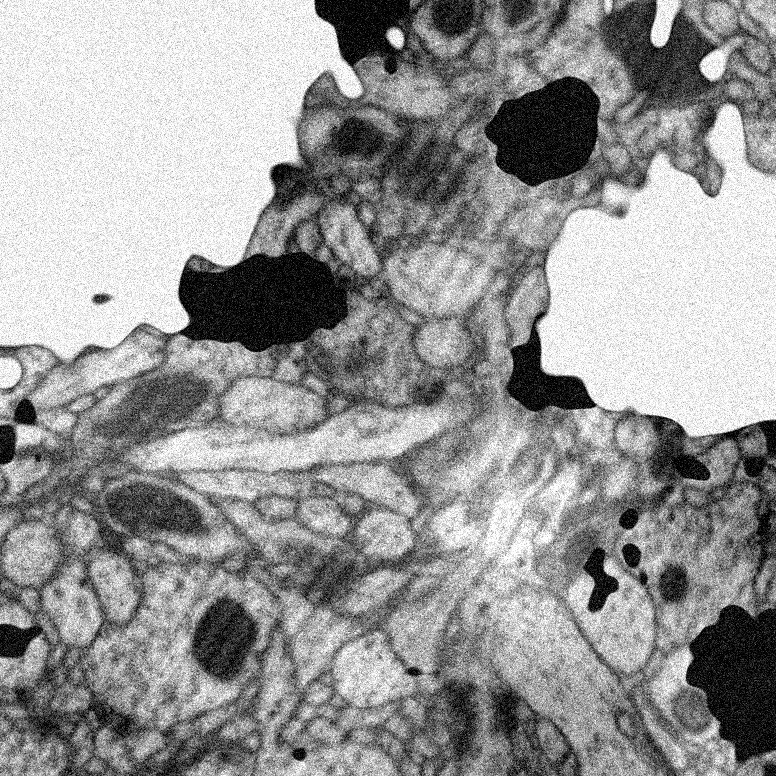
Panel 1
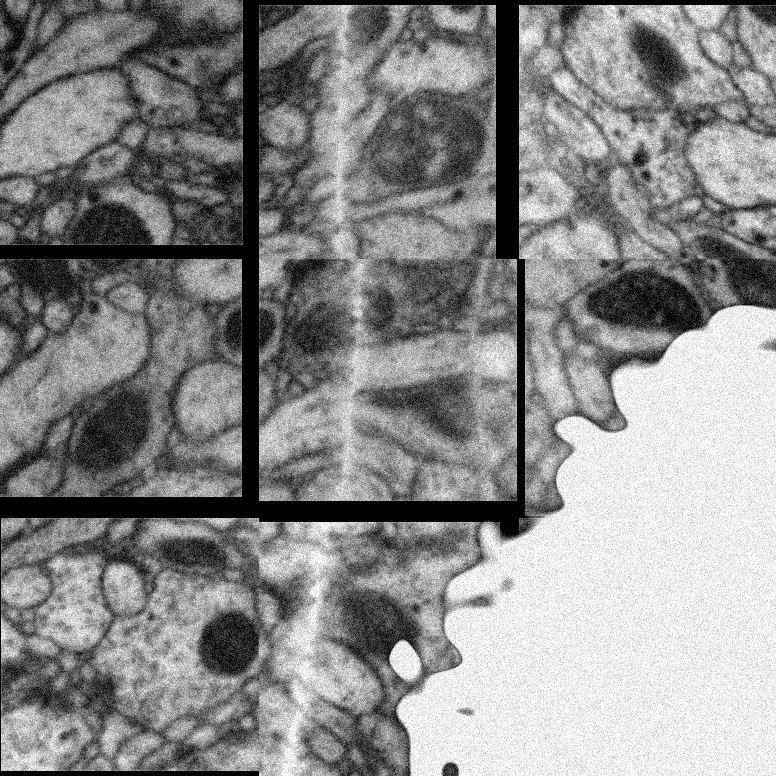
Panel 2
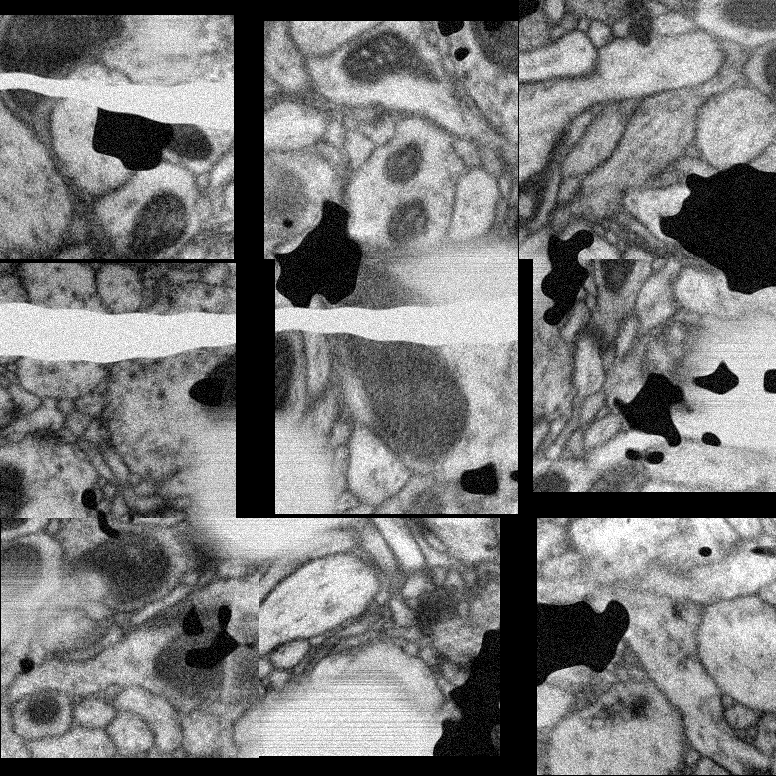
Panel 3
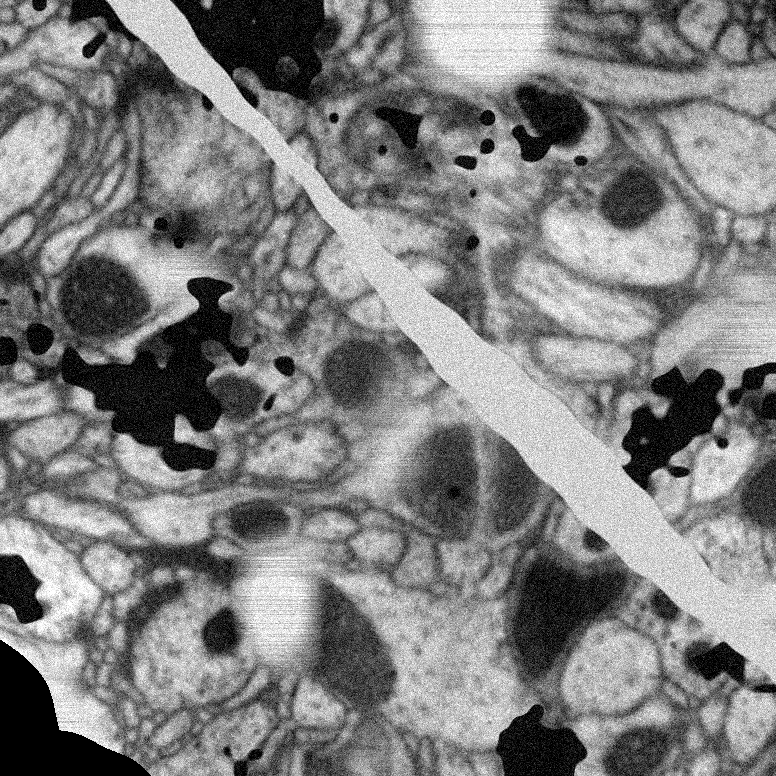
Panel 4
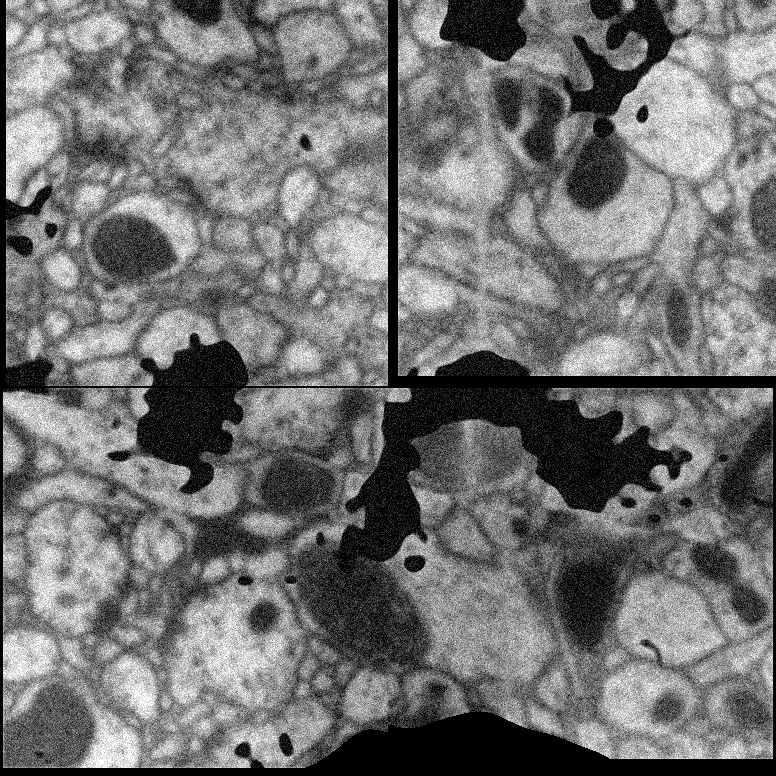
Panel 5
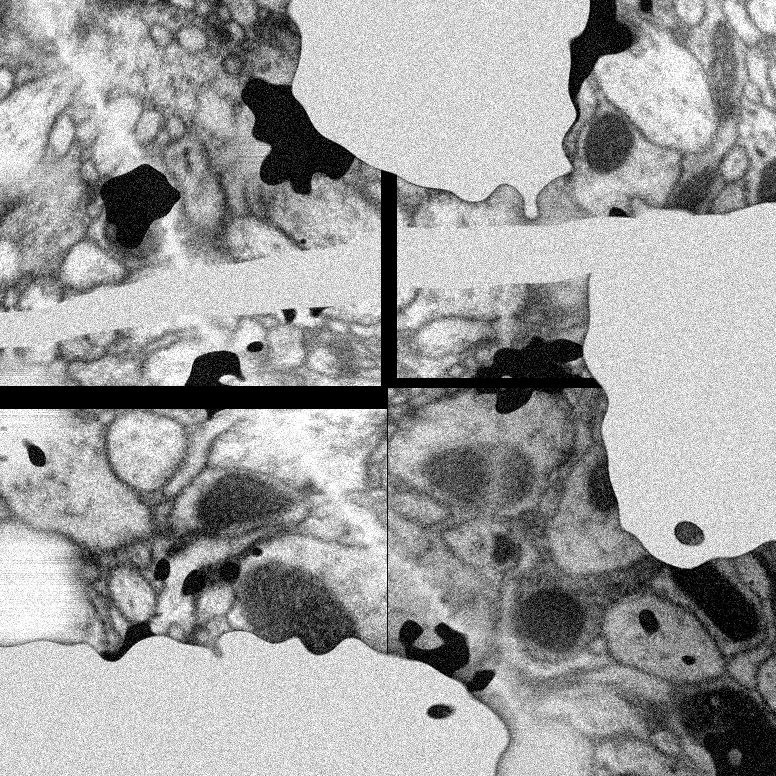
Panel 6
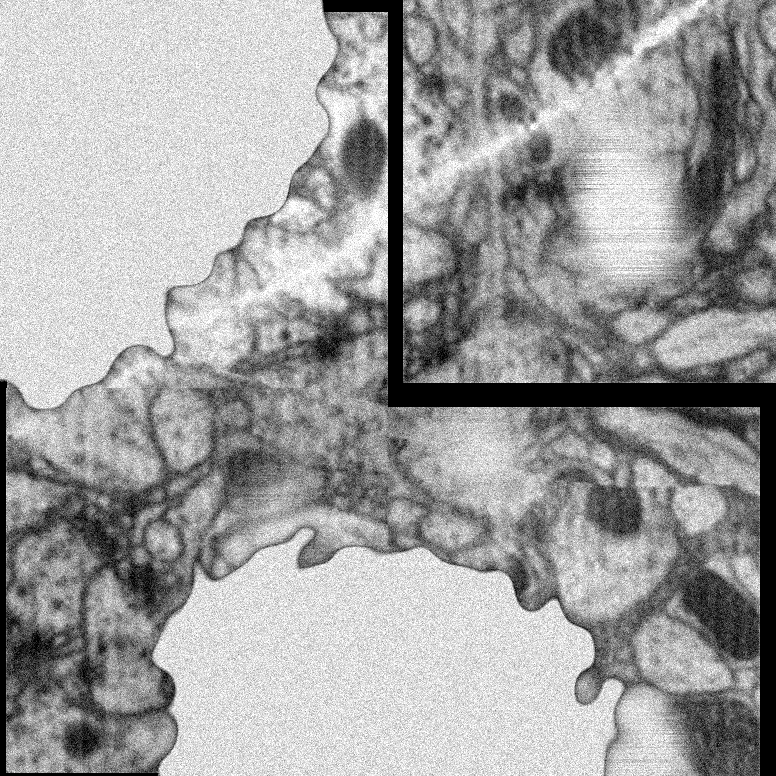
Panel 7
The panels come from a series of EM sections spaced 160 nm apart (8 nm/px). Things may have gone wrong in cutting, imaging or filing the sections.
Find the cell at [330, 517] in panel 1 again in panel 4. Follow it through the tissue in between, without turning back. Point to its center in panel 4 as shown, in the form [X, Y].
[329, 525]

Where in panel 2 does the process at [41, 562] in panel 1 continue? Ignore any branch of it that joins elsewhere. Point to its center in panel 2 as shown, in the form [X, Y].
[24, 587]

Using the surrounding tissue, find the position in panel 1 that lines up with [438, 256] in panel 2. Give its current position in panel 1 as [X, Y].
[462, 288]

